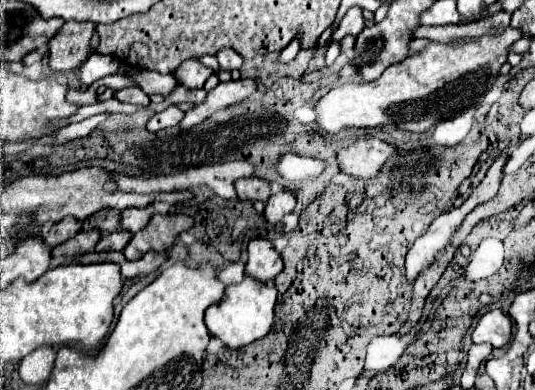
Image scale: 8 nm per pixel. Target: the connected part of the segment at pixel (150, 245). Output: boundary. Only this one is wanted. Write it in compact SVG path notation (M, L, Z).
M155 213L145 229L133 235L133 239L123 249L123 255L133 261L149 251L163 253L167 251L175 237L193 227L193 219L189 215L161 215Z

